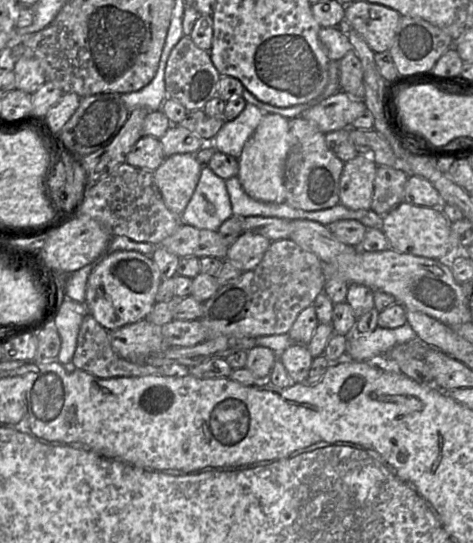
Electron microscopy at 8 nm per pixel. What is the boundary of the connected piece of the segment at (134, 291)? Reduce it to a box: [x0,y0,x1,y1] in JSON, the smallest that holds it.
[85,251,161,331]

